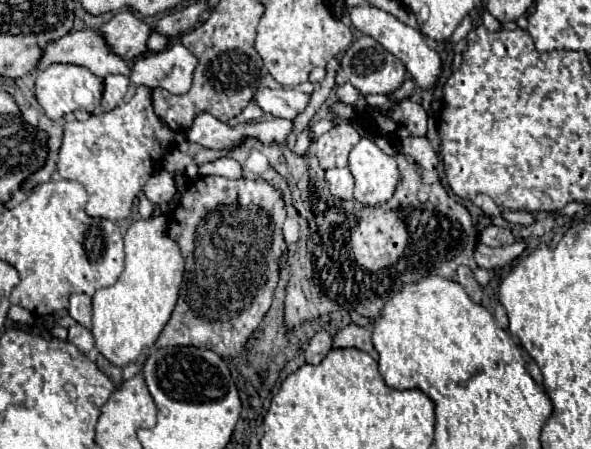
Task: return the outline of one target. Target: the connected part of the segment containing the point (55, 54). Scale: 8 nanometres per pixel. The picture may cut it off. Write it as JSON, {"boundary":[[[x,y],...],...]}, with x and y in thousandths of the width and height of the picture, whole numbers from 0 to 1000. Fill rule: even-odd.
{"boundary":[[[159,65],[118,69],[108,82],[85,91],[74,105],[74,118],[61,145],[61,158],[88,145],[88,140],[118,140],[135,145],[156,158],[162,171],[179,171],[186,163],[217,167],[220,149],[203,127],[190,122],[173,91],[173,78]]]}

